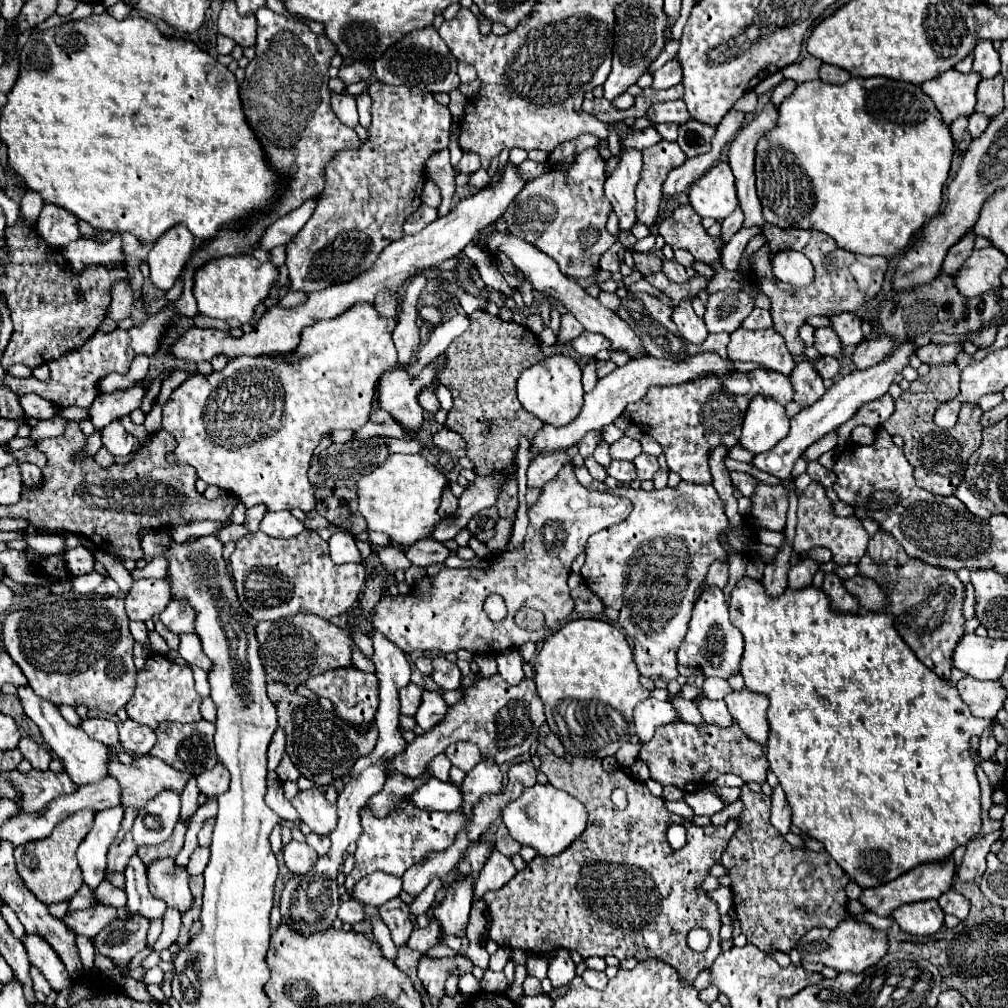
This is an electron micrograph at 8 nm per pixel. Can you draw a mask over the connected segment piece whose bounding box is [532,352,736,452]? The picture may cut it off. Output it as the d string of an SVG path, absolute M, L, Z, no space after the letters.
M698 352L694 356L688 356L680 362L674 360L664 360L664 358L654 358L654 356L646 356L640 360L630 360L626 366L616 368L612 374L600 378L596 382L596 388L592 392L588 392L584 396L584 406L582 412L578 414L578 418L566 426L554 428L554 426L542 426L542 434L538 434L538 438L534 438L532 448L540 450L540 452L554 452L554 450L568 450L570 446L578 444L582 434L586 434L588 430L600 430L606 424L612 424L622 410L632 404L638 402L646 390L650 386L674 386L674 384L684 384L684 382L692 382L698 378L724 378L734 374L736 368L730 360L718 356L716 352Z

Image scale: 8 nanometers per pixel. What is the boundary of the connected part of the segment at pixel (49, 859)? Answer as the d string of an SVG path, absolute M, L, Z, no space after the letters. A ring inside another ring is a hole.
M78 810L74 814L70 814L68 818L64 818L62 822L58 822L58 826L54 828L54 832L38 842L28 842L24 846L18 846L14 850L14 858L16 858L16 868L20 878L24 880L24 884L28 886L28 890L44 904L50 902L64 902L70 900L76 890L82 886L82 872L76 860L76 850L80 846L80 842L86 838L86 834L90 832L94 822L94 812L92 810Z

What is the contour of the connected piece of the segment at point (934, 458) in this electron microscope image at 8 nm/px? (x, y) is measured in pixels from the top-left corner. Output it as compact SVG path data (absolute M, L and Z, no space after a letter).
M954 362L948 366L932 366L930 372L910 384L906 392L896 400L892 416L882 424L890 434L900 434L904 438L904 456L914 468L914 480L920 488L938 494L950 496L954 494L954 486L962 482L962 474L966 472L968 458L976 452L982 440L982 428L978 418L982 410L976 404L966 404L960 410L958 422L954 428L944 430L934 424L934 412L938 404L954 400L958 394L960 370Z

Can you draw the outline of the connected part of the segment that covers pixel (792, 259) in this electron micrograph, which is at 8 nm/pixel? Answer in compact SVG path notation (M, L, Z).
M778 250L770 258L772 274L796 288L808 286L814 280L812 262L798 250Z

